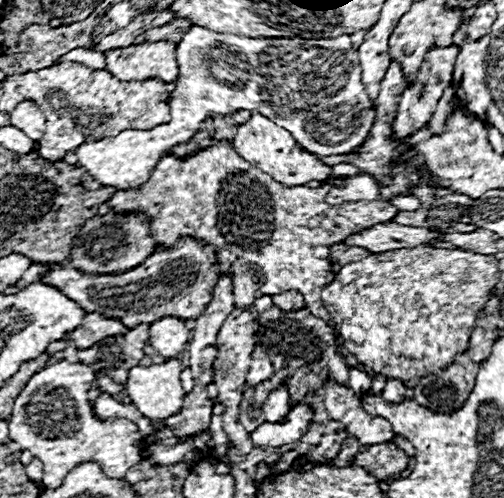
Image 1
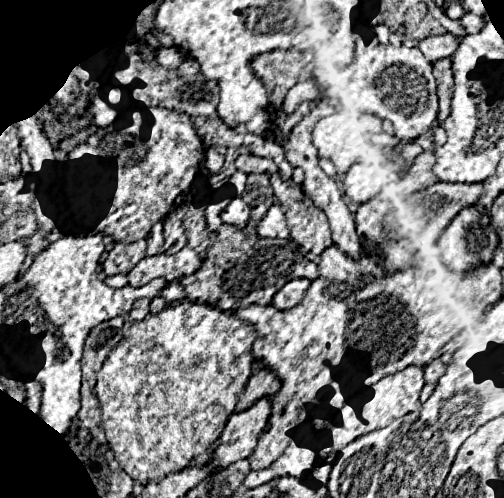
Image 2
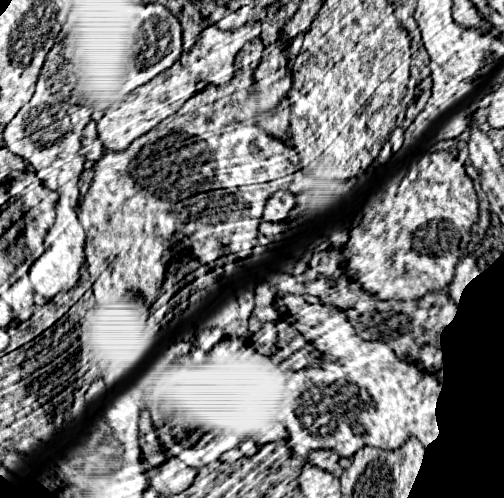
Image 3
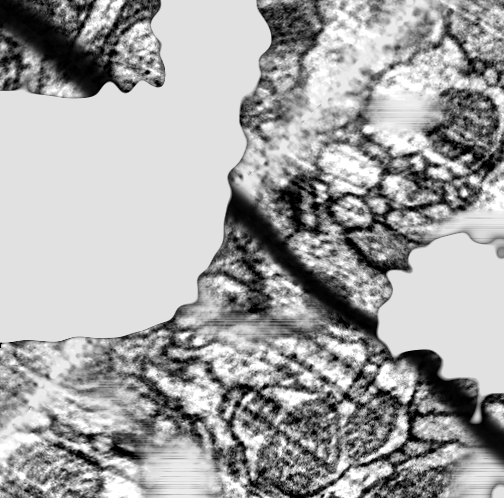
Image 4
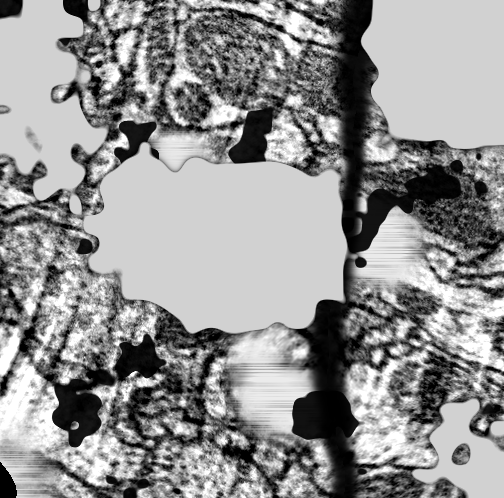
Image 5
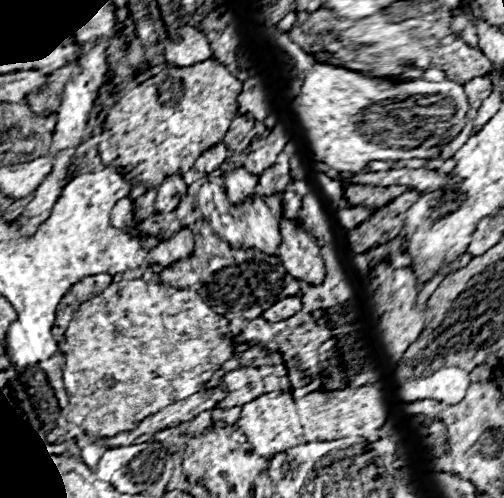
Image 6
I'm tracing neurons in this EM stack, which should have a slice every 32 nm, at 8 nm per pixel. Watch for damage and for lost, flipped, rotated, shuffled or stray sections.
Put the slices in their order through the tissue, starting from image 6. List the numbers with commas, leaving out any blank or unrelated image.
6, 5, 4, 3, 2, 1

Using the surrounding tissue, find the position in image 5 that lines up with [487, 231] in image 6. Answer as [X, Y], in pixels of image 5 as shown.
[442, 266]

